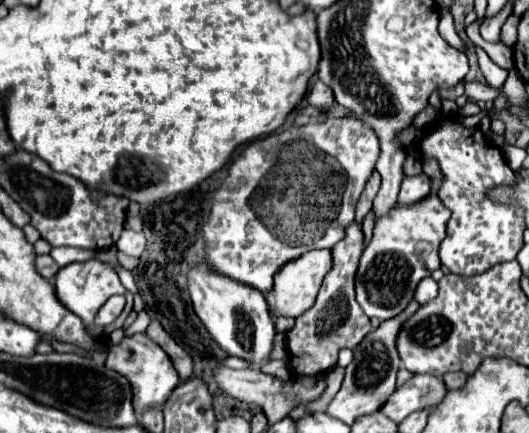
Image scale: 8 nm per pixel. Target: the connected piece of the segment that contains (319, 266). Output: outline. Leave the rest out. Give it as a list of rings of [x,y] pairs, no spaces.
[[[310,250],[310,252],[302,254],[298,260],[284,264],[274,276],[274,286],[266,292],[266,300],[268,300],[272,316],[274,318],[278,318],[278,316],[298,318],[300,314],[304,314],[314,304],[316,294],[318,294],[328,270],[330,270],[330,250]]]

